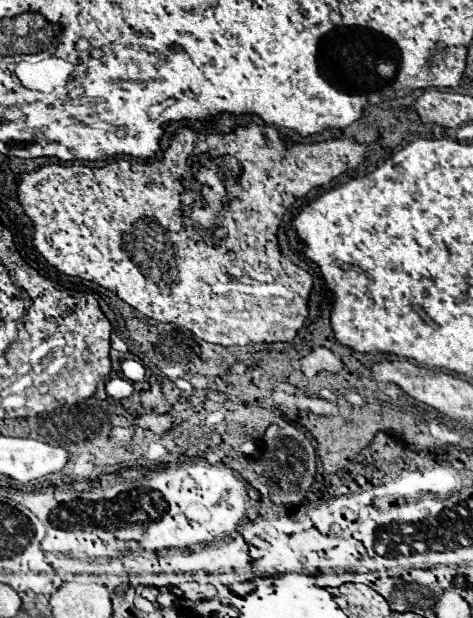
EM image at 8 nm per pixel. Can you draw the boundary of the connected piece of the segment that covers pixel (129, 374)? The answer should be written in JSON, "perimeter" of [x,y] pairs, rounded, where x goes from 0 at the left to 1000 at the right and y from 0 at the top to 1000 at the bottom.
{"perimeter":[[[262,583],[258,586],[258,605],[275,618],[300,618],[304,615],[304,592],[292,583]]]}

